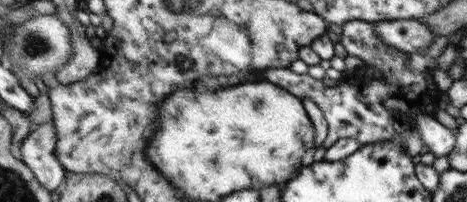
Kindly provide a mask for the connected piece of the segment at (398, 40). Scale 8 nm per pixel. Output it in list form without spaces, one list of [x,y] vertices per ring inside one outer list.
[[[419,19],[380,21],[374,23],[379,39],[410,55],[425,54],[434,42],[434,34]]]

